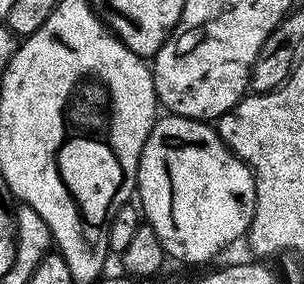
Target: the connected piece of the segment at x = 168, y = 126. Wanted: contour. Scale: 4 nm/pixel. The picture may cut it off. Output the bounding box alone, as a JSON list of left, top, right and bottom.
[136,114,256,264]

